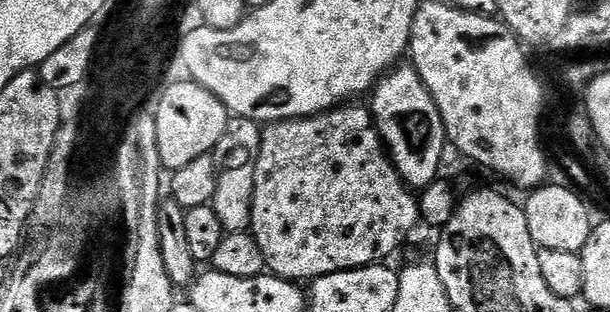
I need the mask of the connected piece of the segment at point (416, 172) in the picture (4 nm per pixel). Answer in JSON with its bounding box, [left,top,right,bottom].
[371,67,449,189]

